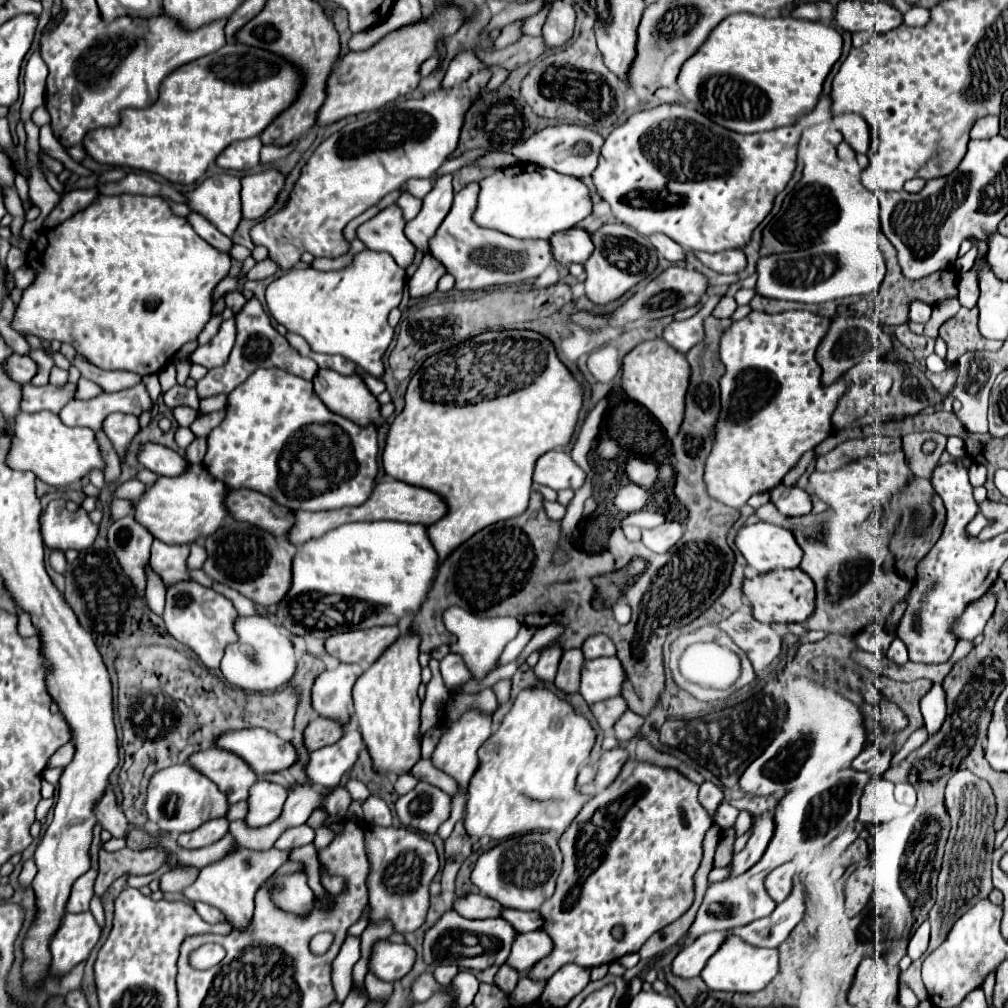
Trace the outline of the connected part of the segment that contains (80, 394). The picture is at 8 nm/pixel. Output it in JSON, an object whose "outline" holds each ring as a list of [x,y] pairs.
{"outline":[[[80,378],[78,380],[78,390],[76,390],[76,398],[93,398],[103,393],[100,386],[96,386],[96,382]]]}

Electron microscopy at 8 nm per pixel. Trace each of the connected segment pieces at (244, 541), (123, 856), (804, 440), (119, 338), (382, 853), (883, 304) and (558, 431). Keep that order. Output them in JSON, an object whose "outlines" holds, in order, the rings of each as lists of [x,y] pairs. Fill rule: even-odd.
{"outlines":[[[[232,518],[216,534],[208,536],[204,546],[208,552],[204,572],[212,580],[234,588],[264,606],[276,606],[280,604],[280,598],[288,594],[288,586],[292,584],[292,558],[296,554],[296,546],[288,542],[288,538],[272,536],[248,522]]],[[[122,848],[116,852],[106,852],[99,850],[99,870],[96,879],[96,894],[98,898],[104,896],[104,892],[110,888],[110,884],[132,872],[132,874],[150,874],[156,872],[164,862],[168,848],[162,850],[144,850],[144,852],[134,852],[130,848]]],[[[752,310],[722,334],[720,358],[726,366],[726,374],[720,378],[722,410],[716,424],[714,448],[704,468],[704,482],[714,500],[742,508],[750,496],[776,488],[804,452],[816,448],[824,438],[828,438],[832,430],[830,418],[840,398],[848,392],[848,382],[834,382],[824,388],[818,380],[818,362],[814,360],[814,352],[828,330],[828,324],[830,318],[806,310],[782,314]]],[[[122,194],[122,196],[100,196],[94,204],[80,210],[72,218],[68,218],[66,222],[58,224],[56,228],[44,230],[40,234],[40,238],[28,250],[28,264],[36,270],[36,280],[30,288],[24,290],[20,306],[16,308],[16,314],[14,314],[14,328],[20,334],[30,332],[30,334],[44,338],[44,340],[70,342],[76,348],[76,352],[86,356],[94,366],[100,366],[104,370],[128,370],[128,372],[136,372],[140,376],[144,376],[144,374],[158,374],[162,368],[166,368],[172,362],[174,354],[184,344],[194,342],[198,338],[198,334],[204,330],[204,326],[212,318],[214,288],[218,286],[218,282],[222,282],[228,276],[230,266],[232,266],[232,258],[228,256],[228,252],[220,252],[210,242],[200,238],[186,218],[172,214],[168,202],[164,202],[160,196]]],[[[368,826],[366,848],[370,860],[370,874],[366,878],[370,894],[370,922],[390,920],[394,932],[408,934],[426,922],[430,910],[430,884],[440,870],[436,846],[418,832],[400,826]]],[[[882,240],[880,248],[882,248],[882,252],[884,252],[884,260],[886,260],[886,266],[888,266],[884,284],[882,284],[880,292],[878,292],[880,304],[876,304],[876,316],[878,316],[878,320],[880,320],[882,324],[896,326],[896,324],[908,322],[908,306],[912,304],[912,300],[922,300],[922,302],[934,306],[934,304],[938,304],[940,300],[958,298],[958,272],[956,272],[954,268],[938,270],[938,272],[930,274],[930,276],[924,276],[922,280],[908,280],[908,278],[904,278],[904,274],[902,274],[902,270],[900,270],[900,264],[898,264],[894,246],[892,246],[888,240]]],[[[512,330],[512,334],[492,334],[492,342],[516,342],[516,378],[508,378],[512,390],[500,394],[500,398],[468,402],[468,406],[444,406],[444,402],[424,402],[424,392],[420,392],[424,386],[420,386],[420,374],[416,374],[406,390],[404,410],[390,426],[382,454],[382,466],[388,476],[438,492],[448,502],[448,514],[428,526],[428,536],[440,562],[478,530],[520,516],[528,508],[536,460],[548,450],[564,450],[570,444],[584,402],[584,386],[560,362],[554,344],[540,332]]]]}

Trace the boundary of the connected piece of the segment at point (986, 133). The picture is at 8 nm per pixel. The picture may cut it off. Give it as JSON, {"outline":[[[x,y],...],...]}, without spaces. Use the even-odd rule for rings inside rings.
{"outline":[[[984,116],[974,124],[970,138],[980,140],[980,138],[992,138],[996,134],[998,134],[998,116]]]}

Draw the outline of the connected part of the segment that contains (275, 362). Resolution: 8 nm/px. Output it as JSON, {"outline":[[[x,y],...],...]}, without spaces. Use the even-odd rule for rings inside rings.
{"outline":[[[256,298],[248,300],[246,306],[236,314],[236,328],[238,328],[238,336],[236,336],[236,344],[234,344],[234,350],[232,350],[228,362],[222,368],[208,370],[208,374],[202,380],[198,380],[196,390],[198,390],[200,400],[210,398],[210,396],[218,396],[218,394],[230,394],[256,368],[280,368],[280,370],[288,370],[290,374],[296,374],[304,380],[314,380],[314,376],[318,374],[316,362],[300,356],[288,344],[288,340],[276,332],[276,328],[270,322],[270,316],[264,312],[264,308],[260,306],[260,302]]]}

